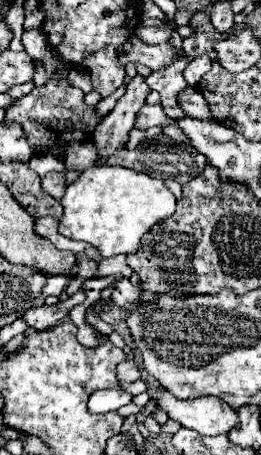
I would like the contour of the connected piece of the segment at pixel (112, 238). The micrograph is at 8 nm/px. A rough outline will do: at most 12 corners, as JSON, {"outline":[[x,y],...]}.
{"outline":[[92,166],[66,188],[60,234],[130,254],[172,216],[158,178]]}

